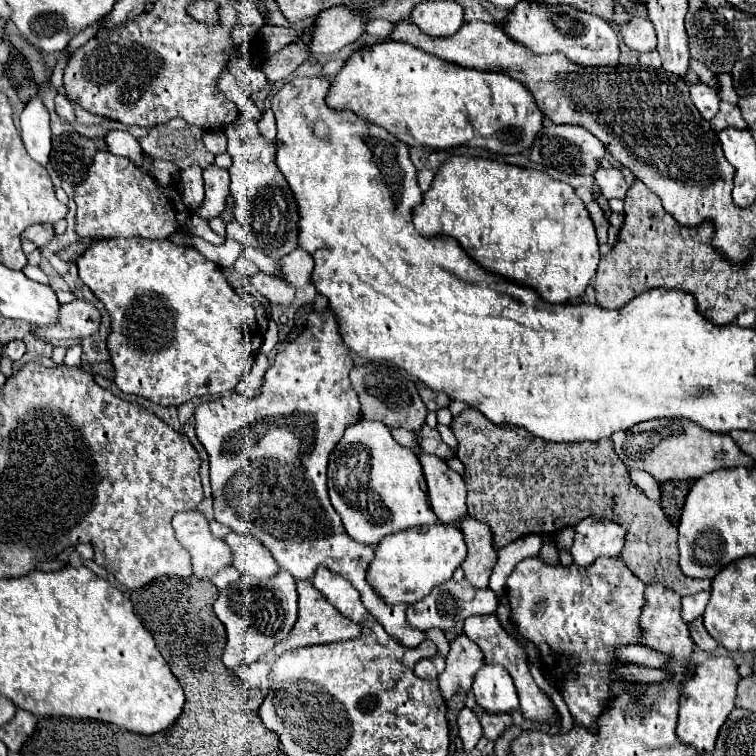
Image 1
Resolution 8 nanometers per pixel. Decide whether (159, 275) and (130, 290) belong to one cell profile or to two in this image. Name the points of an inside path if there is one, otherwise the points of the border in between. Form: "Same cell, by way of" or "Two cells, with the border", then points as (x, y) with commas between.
Same cell, by way of (147, 282)

